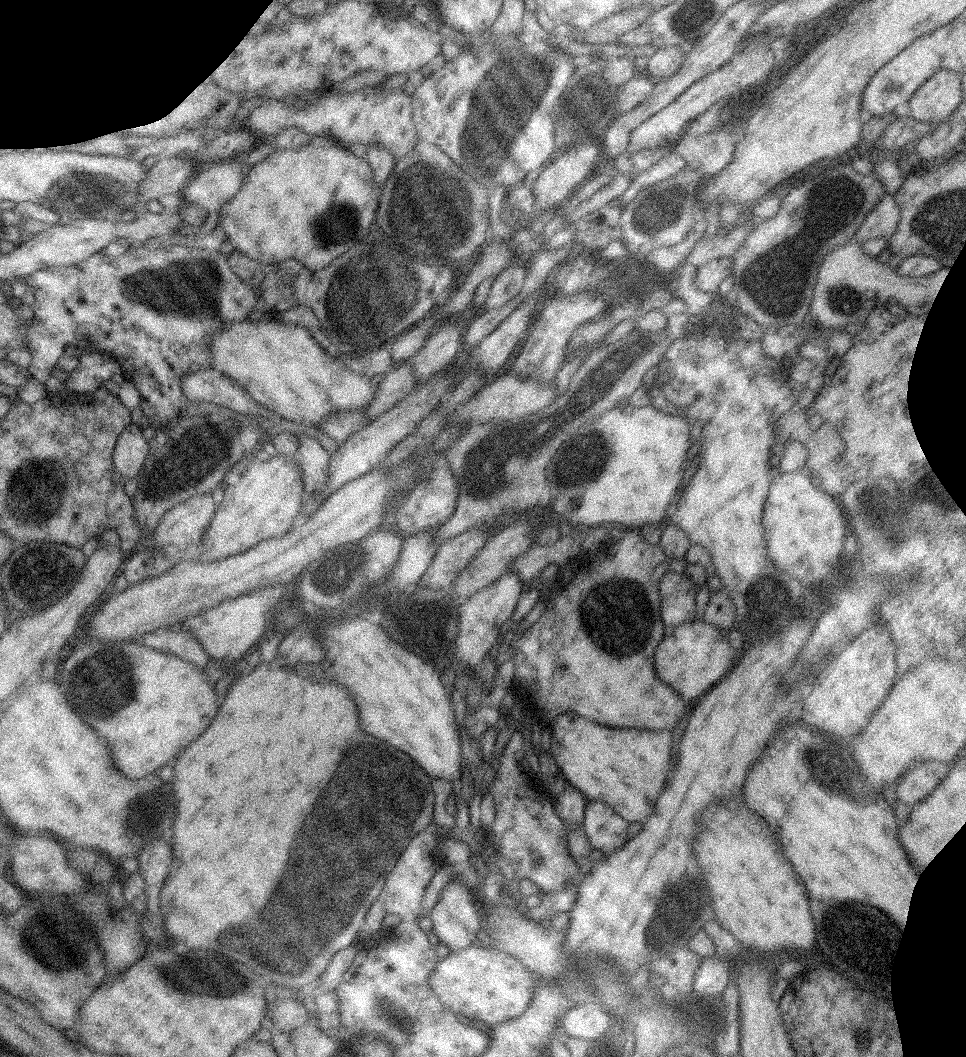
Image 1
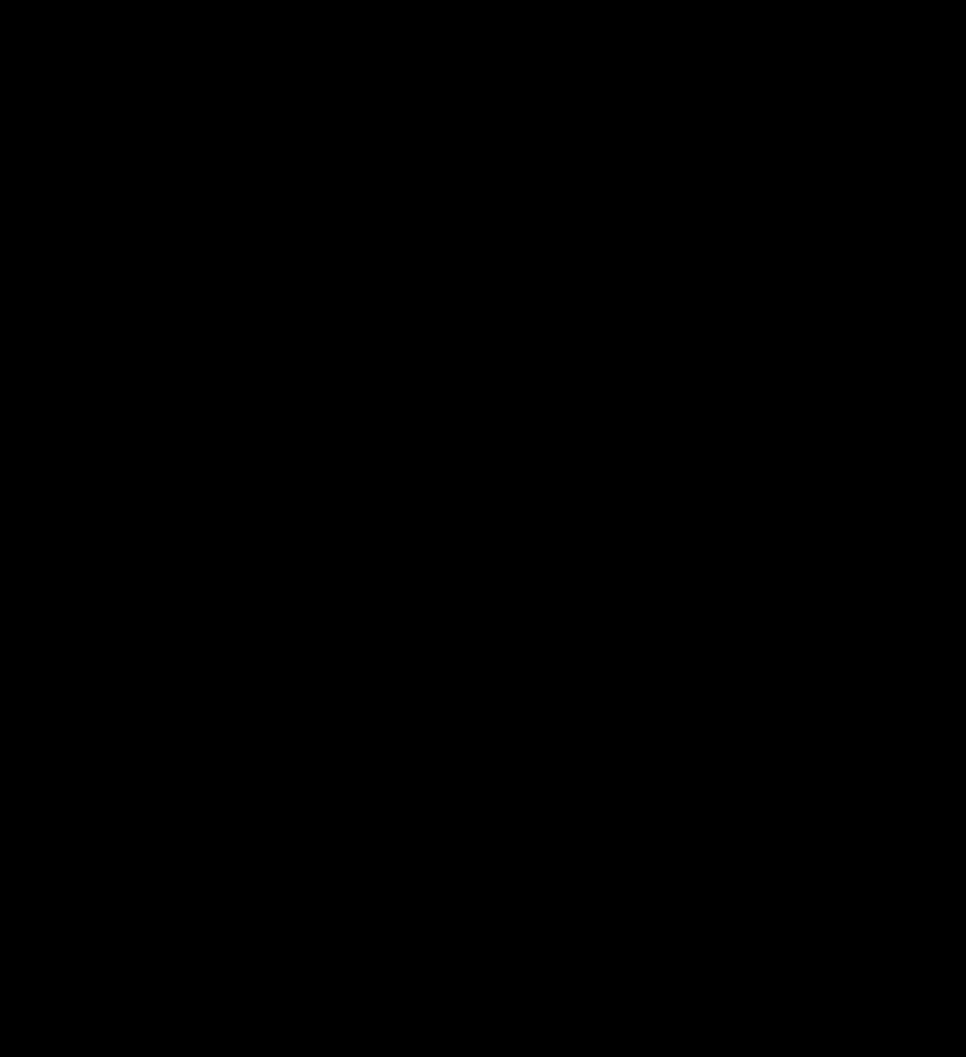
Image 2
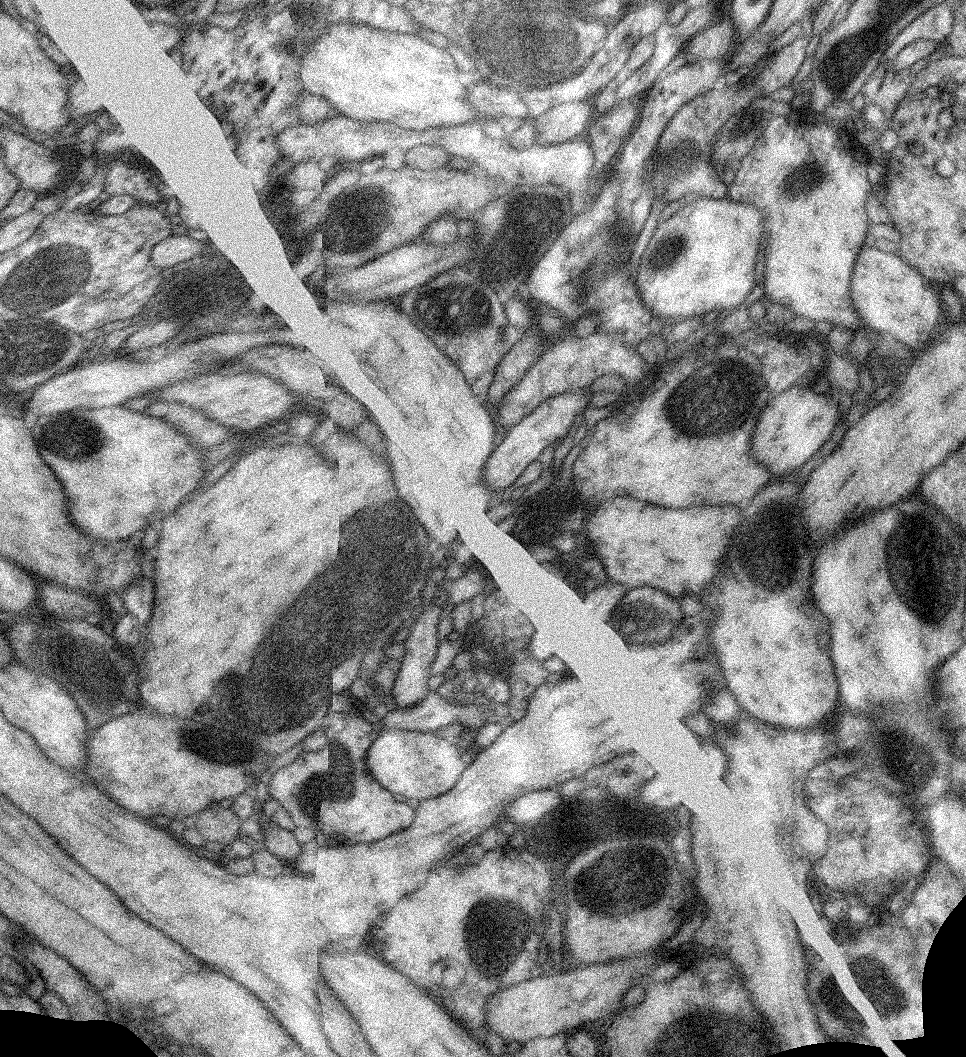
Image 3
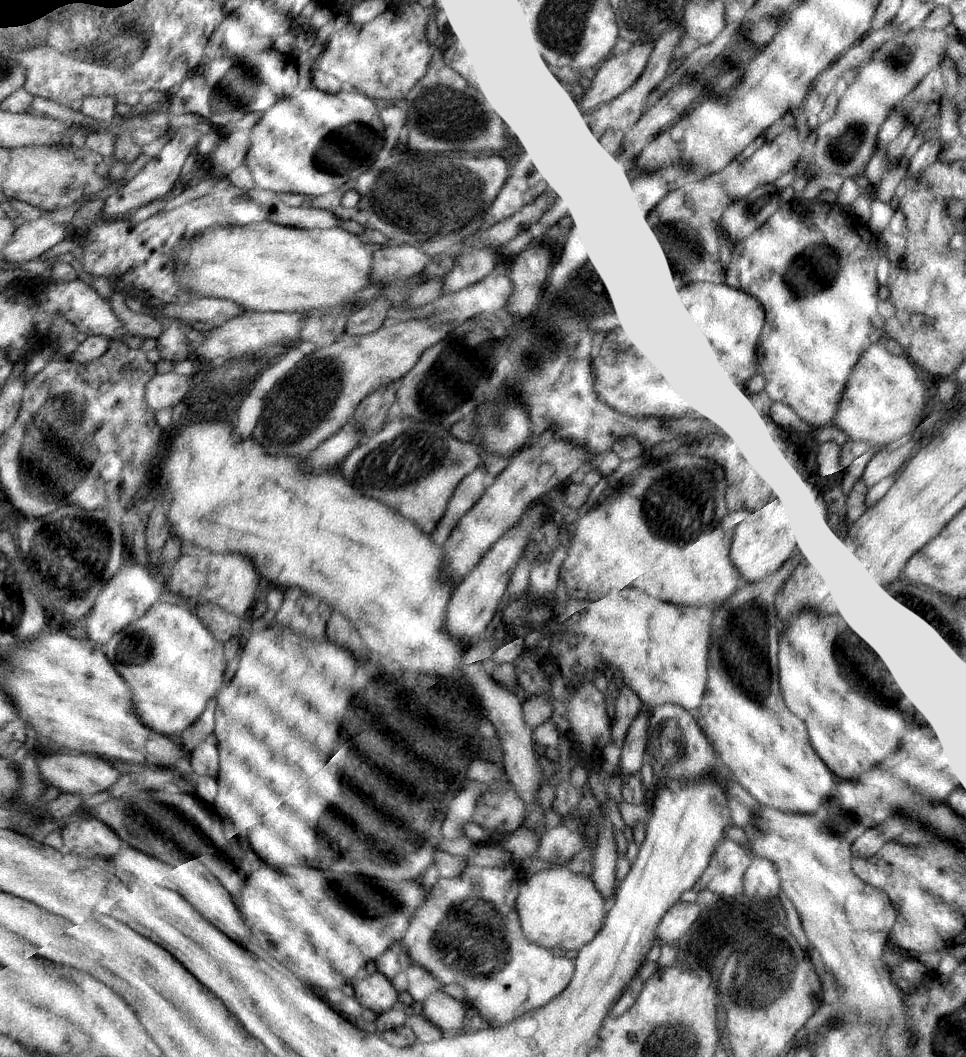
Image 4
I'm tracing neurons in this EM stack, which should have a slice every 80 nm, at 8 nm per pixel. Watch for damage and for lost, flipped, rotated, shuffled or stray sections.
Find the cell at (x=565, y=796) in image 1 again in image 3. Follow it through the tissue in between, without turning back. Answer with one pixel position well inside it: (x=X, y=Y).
(x=598, y=604)

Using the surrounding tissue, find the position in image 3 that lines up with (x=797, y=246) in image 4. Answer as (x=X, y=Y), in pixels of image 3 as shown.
(x=791, y=155)

